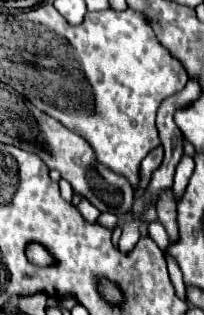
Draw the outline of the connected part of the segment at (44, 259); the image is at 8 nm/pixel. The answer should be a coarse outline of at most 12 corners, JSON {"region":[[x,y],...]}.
{"region":[[38,243],[30,244],[26,256],[33,264],[44,267],[54,256]]}

